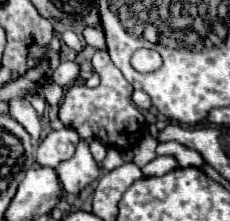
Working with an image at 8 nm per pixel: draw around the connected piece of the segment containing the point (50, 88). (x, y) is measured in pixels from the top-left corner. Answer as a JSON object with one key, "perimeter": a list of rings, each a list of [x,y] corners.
{"perimeter":[[[51,78],[43,84],[43,94],[45,94],[45,98],[47,98],[47,102],[51,104],[51,106],[57,106],[59,102],[61,102],[61,98],[63,98],[63,88],[61,86],[57,86]]]}

